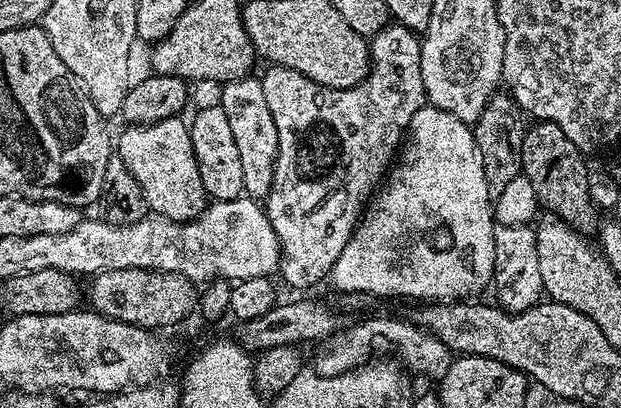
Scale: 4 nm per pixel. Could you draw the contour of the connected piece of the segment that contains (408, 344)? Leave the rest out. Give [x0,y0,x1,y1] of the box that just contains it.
[315,316,453,378]

